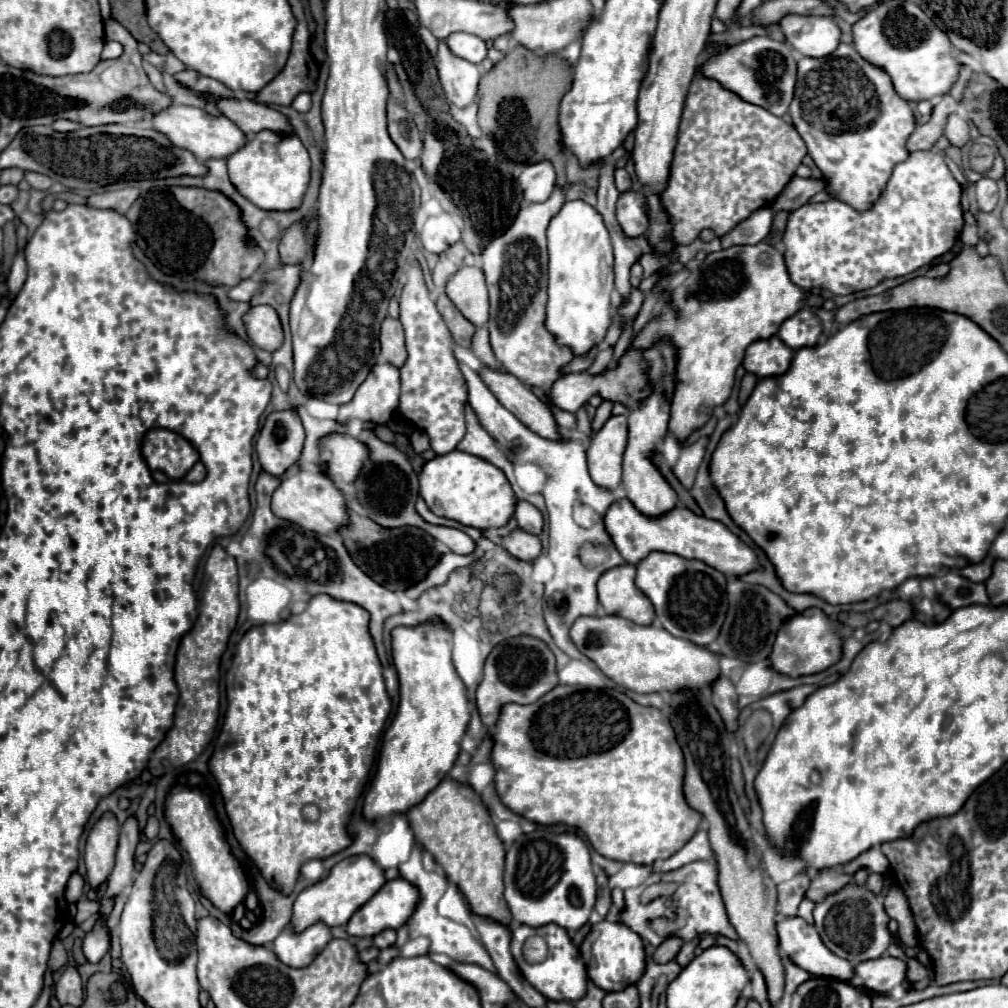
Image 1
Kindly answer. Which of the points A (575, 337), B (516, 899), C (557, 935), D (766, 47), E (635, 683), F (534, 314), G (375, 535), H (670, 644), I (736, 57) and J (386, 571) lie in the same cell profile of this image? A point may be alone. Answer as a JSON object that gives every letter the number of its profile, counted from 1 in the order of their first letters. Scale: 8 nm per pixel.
{"A":1,"B":2,"C":3,"D":4,"E":5,"F":6,"G":7,"H":5,"I":4,"J":7}

